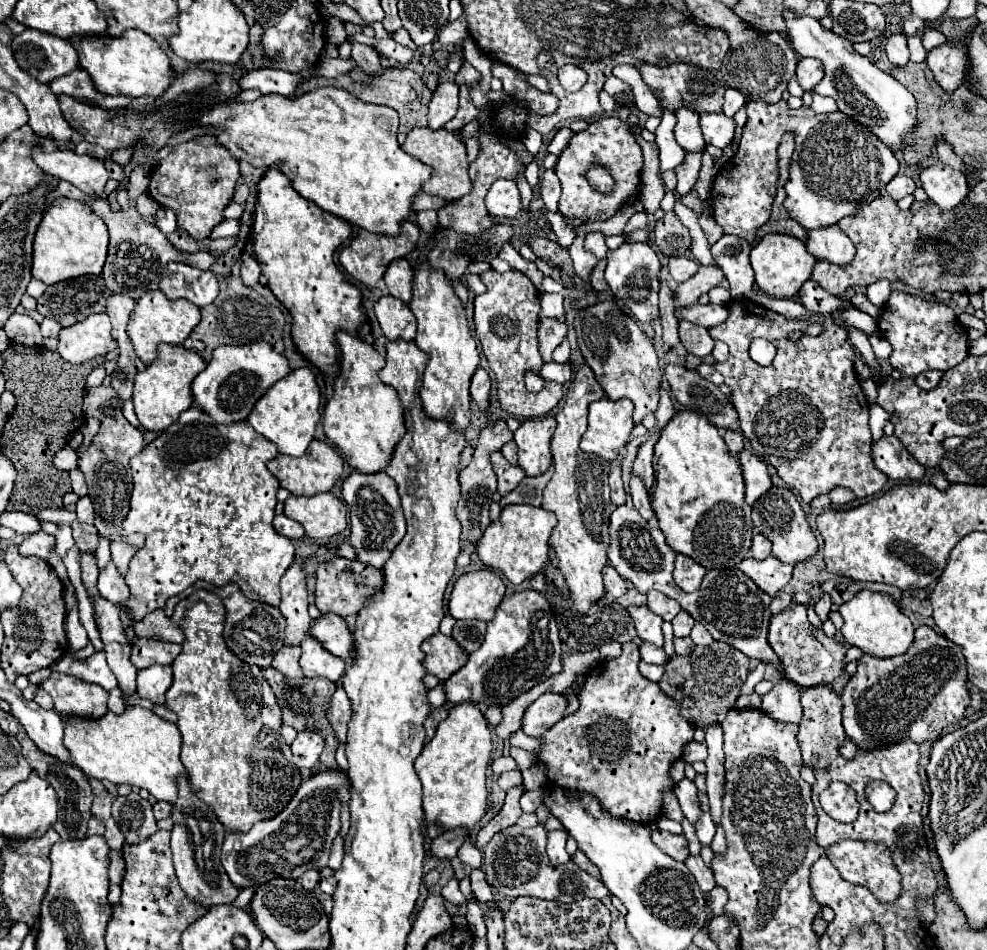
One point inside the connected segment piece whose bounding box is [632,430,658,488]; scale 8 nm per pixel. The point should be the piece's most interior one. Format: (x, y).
(643, 466)

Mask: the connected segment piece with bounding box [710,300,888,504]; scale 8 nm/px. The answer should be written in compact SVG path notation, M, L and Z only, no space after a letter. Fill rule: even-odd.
M734 300L734 302L728 304L728 310L730 310L728 320L726 320L724 324L720 324L720 326L710 328L710 336L712 336L714 340L726 342L728 348L730 348L728 360L726 360L724 364L714 364L714 366L716 366L716 368L720 370L720 374L724 376L724 382L732 388L732 404L734 404L734 408L736 408L736 412L738 412L740 428L742 428L742 432L746 434L746 438L750 440L754 452L756 452L760 458L764 458L766 462L770 462L770 464L776 468L778 476L780 476L788 486L792 486L792 488L796 488L796 490L800 492L800 498L802 498L804 504L810 504L810 502L812 502L816 496L820 496L820 494L828 494L828 492L830 492L832 488L836 488L836 486L850 488L858 498L866 498L866 496L872 496L872 494L880 492L882 486L886 484L888 476L886 476L884 472L880 472L880 470L874 466L874 460L872 460L872 436L870 436L870 426L868 426L868 408L870 408L870 404L868 404L868 400L864 398L864 394L862 394L862 390L860 390L860 384L858 384L858 378L856 378L856 372L854 372L854 364L852 364L852 360L850 360L850 358L854 358L856 354L854 354L854 348L852 348L852 344L850 344L850 340L848 340L848 332L846 332L844 328L836 326L836 324L828 324L831 318L829 317L828 319L828 316L826 317L820 314L820 312L817 312L813 313L805 322L820 321L825 323L824 334L820 334L820 336L808 336L808 334L804 334L800 340L792 342L792 340L790 340L790 334L795 331L804 332L804 321L788 320L788 318L776 314L776 312L758 308L758 306L756 306L754 302L750 302L750 300ZM754 338L766 338L766 340L770 340L770 342L774 344L774 348L776 348L776 358L774 358L772 366L766 366L766 368L764 368L764 366L758 366L756 362L748 360L748 346L750 346L750 342L752 342Z

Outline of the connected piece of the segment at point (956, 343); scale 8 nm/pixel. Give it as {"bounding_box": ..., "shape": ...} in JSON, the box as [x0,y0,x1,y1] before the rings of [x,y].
{"bounding_box":[878,292,968,378],"shape":[[[892,292],[884,306],[882,320],[878,322],[880,332],[892,344],[890,364],[902,376],[916,378],[926,370],[950,370],[968,356],[968,336],[956,320],[950,306],[934,300],[922,300],[906,292]]]}

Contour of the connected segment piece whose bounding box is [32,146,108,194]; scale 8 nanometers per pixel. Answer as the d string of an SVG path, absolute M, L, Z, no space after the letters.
M34 146L32 158L44 174L66 180L86 194L102 194L108 182L108 172L104 164L86 154L78 156L72 150L44 152L38 146Z

